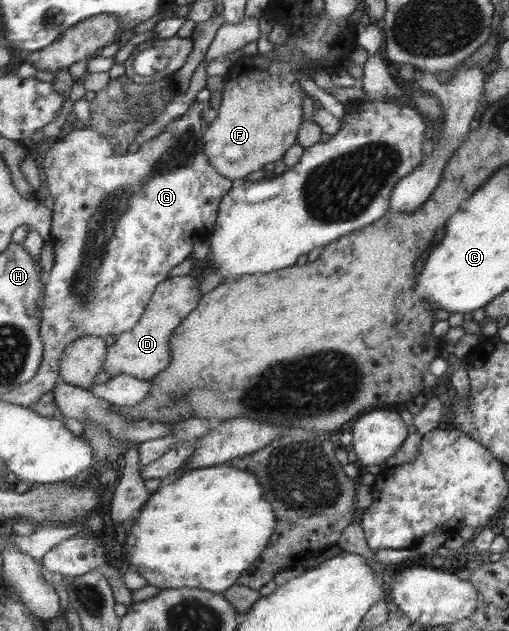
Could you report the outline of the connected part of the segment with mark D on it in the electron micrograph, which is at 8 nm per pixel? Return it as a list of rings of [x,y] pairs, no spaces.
[[[188,275],[170,277],[160,283],[154,290],[141,320],[134,325],[132,330],[115,336],[115,341],[109,346],[109,353],[106,354],[106,363],[103,370],[108,377],[116,375],[132,375],[140,381],[149,381],[170,361],[170,337],[174,329],[181,325],[181,322],[198,306],[201,301],[201,294],[198,286],[201,283]]]

